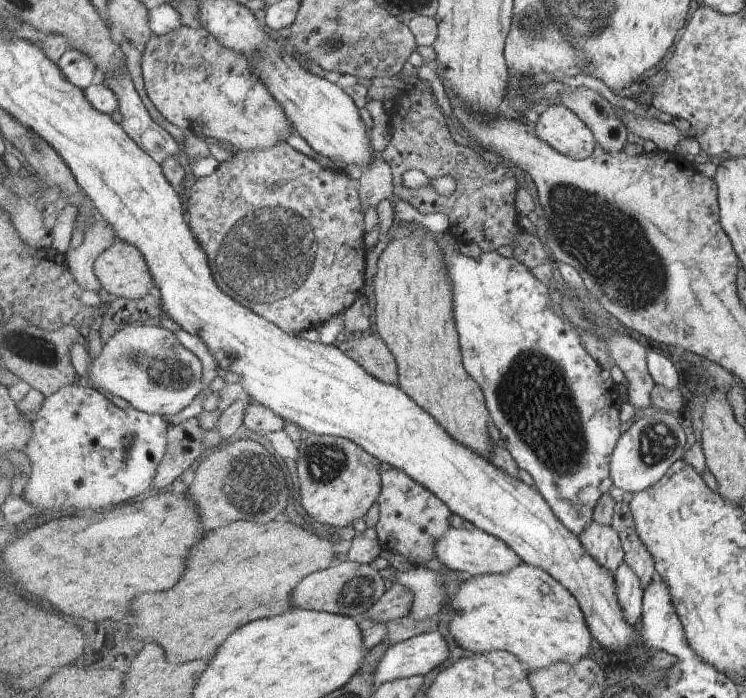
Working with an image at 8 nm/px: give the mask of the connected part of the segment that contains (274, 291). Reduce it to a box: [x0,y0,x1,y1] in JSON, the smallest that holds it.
[186,142,367,334]

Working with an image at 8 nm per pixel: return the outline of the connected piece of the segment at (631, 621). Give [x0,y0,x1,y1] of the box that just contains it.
[615,562,645,626]

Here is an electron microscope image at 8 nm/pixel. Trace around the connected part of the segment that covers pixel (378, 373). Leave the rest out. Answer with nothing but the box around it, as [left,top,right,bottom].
[332,334,400,385]

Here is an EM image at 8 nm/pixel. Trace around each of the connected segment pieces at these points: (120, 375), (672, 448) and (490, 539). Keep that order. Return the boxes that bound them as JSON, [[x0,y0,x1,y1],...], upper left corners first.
[[88,322,215,418],[610,408,690,494],[436,527,523,577]]

